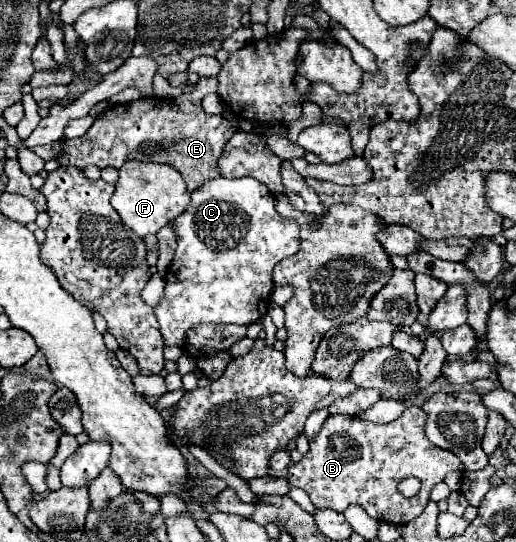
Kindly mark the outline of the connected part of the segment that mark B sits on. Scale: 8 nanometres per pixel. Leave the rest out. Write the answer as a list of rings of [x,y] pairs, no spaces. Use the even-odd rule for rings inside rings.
[[[419,407],[405,409],[397,421],[387,425],[349,415],[329,415],[319,433],[309,439],[309,451],[299,463],[287,469],[287,479],[291,487],[303,489],[317,509],[343,513],[355,503],[377,521],[405,525],[425,509],[433,485],[441,483],[449,471],[465,471],[453,453],[433,445],[425,437],[423,425],[425,413]],[[407,475],[421,479],[421,491],[411,499],[397,491],[399,481]]]

